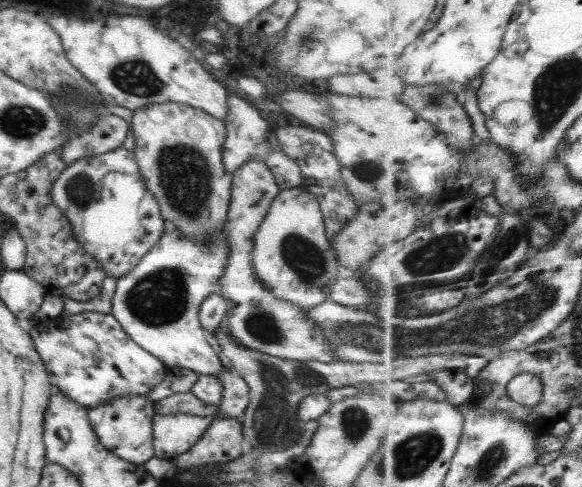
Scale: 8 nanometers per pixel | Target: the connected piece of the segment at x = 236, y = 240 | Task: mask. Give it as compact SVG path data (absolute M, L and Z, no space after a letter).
M254 158L232 174L229 210L227 221L223 224L230 257L218 289L228 301L225 321L229 334L246 349L253 349L272 357L296 361L332 361L331 343L318 328L315 328L315 323L306 317L306 310L278 301L270 290L262 287L252 269L250 252L254 246L255 233L268 213L270 204L281 190L273 173L261 159Z

